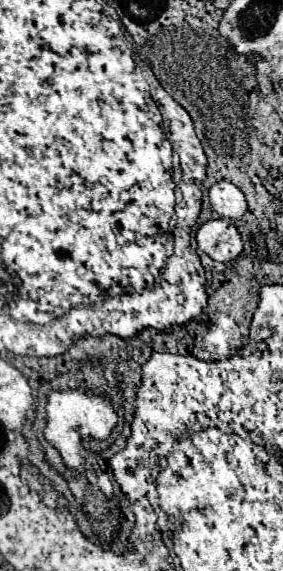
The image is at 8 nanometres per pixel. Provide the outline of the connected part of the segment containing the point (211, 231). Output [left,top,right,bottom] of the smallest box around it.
[196,219,242,261]

